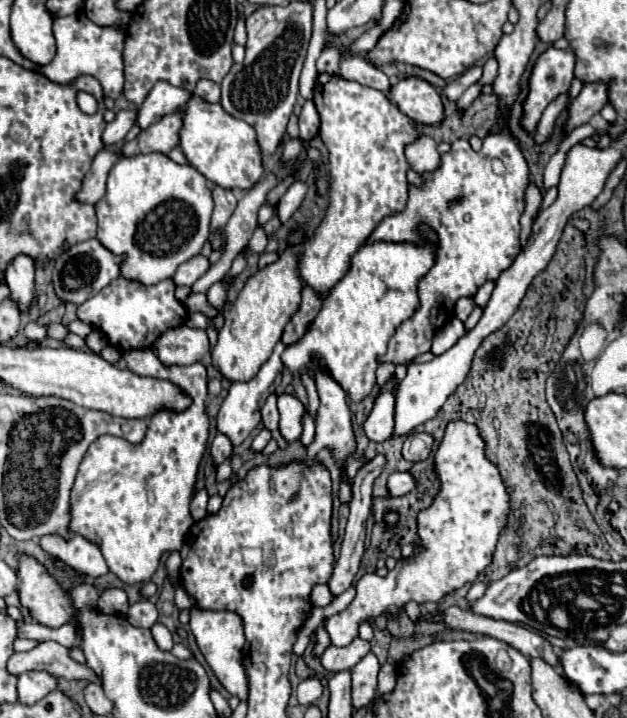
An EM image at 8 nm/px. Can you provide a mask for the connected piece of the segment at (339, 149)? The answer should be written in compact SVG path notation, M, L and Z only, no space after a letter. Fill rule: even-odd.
M336 74L318 76L316 88L314 88L314 104L320 114L320 138L330 152L330 162L328 162L330 206L312 242L304 246L304 252L300 258L300 276L324 298L328 290L346 274L350 256L364 246L366 238L378 226L378 222L406 208L406 194L408 194L406 172L410 164L406 162L404 148L410 142L418 140L422 134L418 132L416 124L410 118L406 118L380 90L362 86L358 82L350 82Z

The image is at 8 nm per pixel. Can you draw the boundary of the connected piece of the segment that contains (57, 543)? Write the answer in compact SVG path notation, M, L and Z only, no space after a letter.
M80 534L72 536L70 540L64 540L60 536L44 536L40 538L40 546L87 577L96 579L109 571L98 546L94 546L94 542L82 538Z

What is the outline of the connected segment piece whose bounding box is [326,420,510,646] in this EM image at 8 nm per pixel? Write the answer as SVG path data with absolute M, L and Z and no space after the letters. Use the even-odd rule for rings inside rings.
M450 420L444 438L434 454L434 472L440 482L440 490L434 498L434 502L418 512L418 538L420 538L420 552L398 560L396 568L388 572L388 576L380 578L378 574L366 574L356 584L356 598L350 602L350 606L326 620L326 630L330 634L330 642L334 646L348 646L358 636L358 624L362 620L376 618L382 612L396 614L406 602L416 600L418 604L424 602L436 602L444 596L452 594L454 590L462 588L468 582L476 582L478 574L484 572L492 564L492 554L496 550L498 538L504 532L508 524L510 514L510 496L504 486L504 480L500 476L498 466L486 458L486 440L482 438L482 432L478 426L462 422L462 420Z

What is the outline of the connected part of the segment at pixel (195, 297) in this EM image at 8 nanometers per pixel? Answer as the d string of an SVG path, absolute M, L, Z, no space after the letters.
M190 294L184 302L184 306L188 308L188 312L204 312L208 316L214 316L216 312L208 306L206 302L206 294Z

